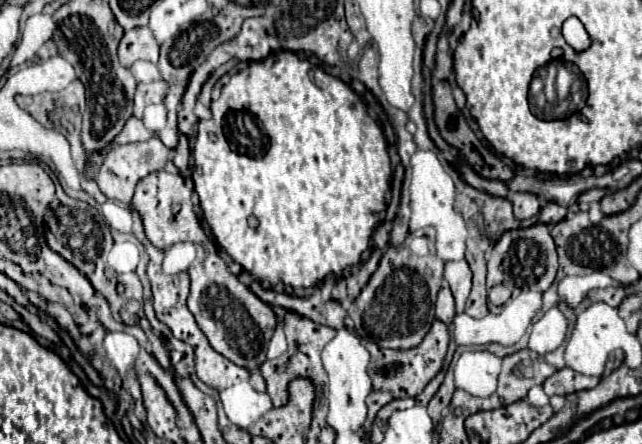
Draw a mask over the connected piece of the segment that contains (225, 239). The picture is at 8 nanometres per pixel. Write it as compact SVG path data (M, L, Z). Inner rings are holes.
M276 51L262 61L252 61L248 65L250 65L250 69L242 69L242 71L234 73L230 77L230 81L226 85L222 85L220 97L212 99L212 103L210 103L212 119L198 121L198 135L196 135L194 149L192 149L194 191L200 197L200 207L202 207L204 219L208 221L220 247L224 247L228 251L228 255L236 263L240 263L252 277L256 277L260 283L268 283L272 287L282 281L284 285L290 285L290 287L310 289L318 281L322 281L328 273L342 275L348 267L358 265L362 253L368 249L372 231L378 221L376 215L378 215L378 211L386 209L384 197L390 191L392 167L390 167L390 159L388 159L386 139L384 139L382 129L368 115L364 101L354 93L354 89L350 85L346 85L344 81L340 81L338 77L328 75L322 67L312 65L310 61L300 57L300 53Z

